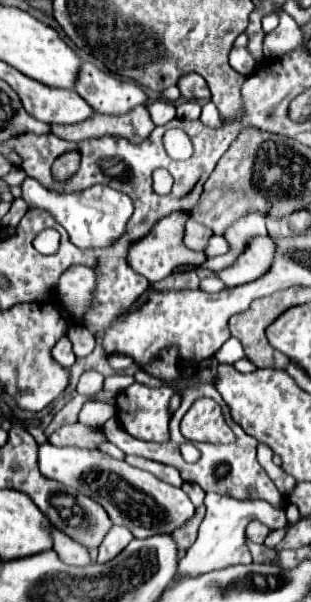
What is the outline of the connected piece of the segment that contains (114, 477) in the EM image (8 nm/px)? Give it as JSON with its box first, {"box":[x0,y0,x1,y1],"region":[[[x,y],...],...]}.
{"box":[38,443,196,539],"region":[[[42,443],[38,447],[38,465],[44,477],[88,495],[106,509],[108,517],[116,525],[128,527],[138,539],[168,535],[174,529],[186,525],[196,513],[192,501],[182,489],[160,481],[150,473],[146,475],[142,471],[136,471],[128,463],[116,461],[98,449],[56,447],[52,443]]]}

